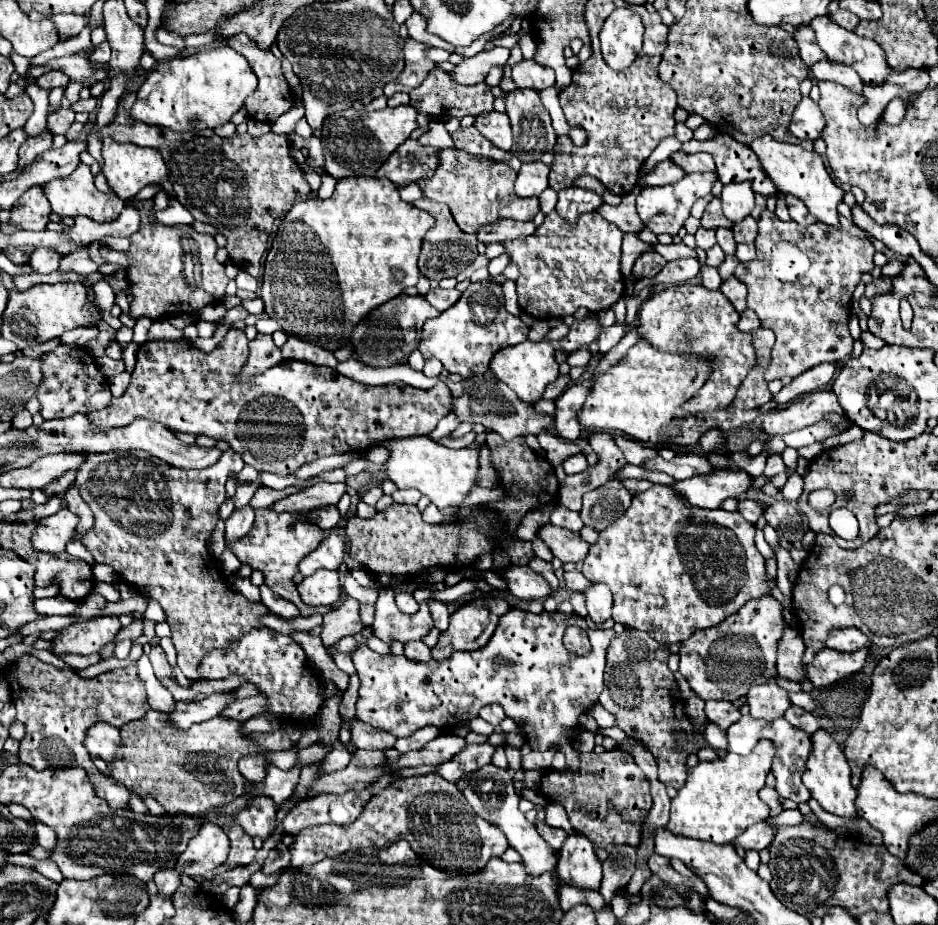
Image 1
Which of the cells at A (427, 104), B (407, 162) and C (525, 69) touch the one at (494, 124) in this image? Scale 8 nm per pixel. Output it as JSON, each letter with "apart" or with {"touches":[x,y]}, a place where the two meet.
{"A":{"touches":[485,112]},"B":"apart","C":"apart"}

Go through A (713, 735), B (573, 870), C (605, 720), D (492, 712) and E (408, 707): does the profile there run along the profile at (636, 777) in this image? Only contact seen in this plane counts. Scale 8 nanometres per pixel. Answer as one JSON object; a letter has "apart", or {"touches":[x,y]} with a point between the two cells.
{"A":"apart","B":{"touches":[587,837]},"C":"apart","D":"apart","E":{"touches":[578,764]}}

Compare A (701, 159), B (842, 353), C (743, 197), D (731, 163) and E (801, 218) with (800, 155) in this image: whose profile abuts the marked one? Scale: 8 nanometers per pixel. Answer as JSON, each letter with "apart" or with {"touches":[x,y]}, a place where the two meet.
{"A":"apart","B":{"touches":[831,225]},"C":"apart","D":{"touches":[772,183]},"E":{"touches":[804,203]}}

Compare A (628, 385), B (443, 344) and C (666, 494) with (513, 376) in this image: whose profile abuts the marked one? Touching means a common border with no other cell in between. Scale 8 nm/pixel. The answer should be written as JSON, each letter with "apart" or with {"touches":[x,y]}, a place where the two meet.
{"A":"apart","B":{"touches":[505,347]},"C":"apart"}

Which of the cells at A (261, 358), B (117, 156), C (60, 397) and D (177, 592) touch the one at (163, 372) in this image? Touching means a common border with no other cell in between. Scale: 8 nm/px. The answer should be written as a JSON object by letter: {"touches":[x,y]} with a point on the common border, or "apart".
{"A":{"touches":[256,374]},"B":"apart","C":{"touches":[100,409]},"D":{"touches":[239,454]}}

